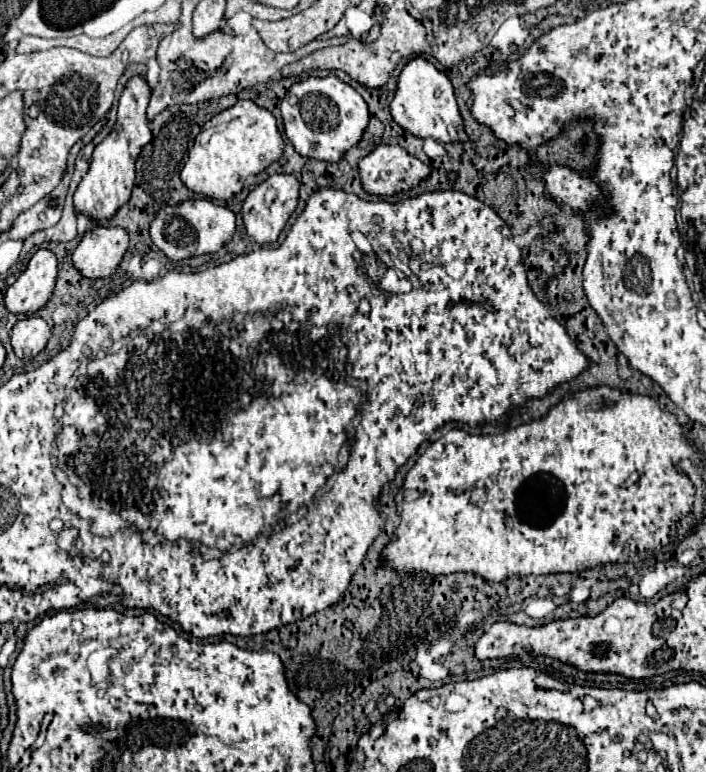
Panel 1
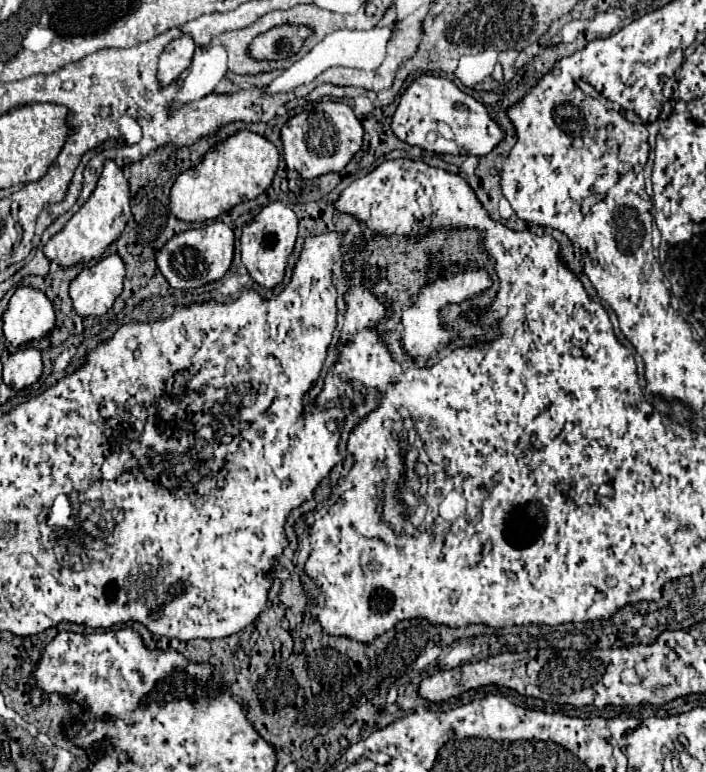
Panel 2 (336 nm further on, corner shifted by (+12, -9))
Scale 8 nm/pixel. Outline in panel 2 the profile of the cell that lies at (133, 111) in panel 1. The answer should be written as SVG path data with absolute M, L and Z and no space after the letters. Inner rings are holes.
M108 159L104 161L102 175L96 183L96 189L86 199L86 203L80 207L78 213L72 215L72 219L66 221L62 231L58 231L46 245L44 255L50 261L60 263L62 267L70 267L78 261L90 261L94 257L100 257L104 249L118 239L122 233L126 221L130 219L130 181L124 175L124 169L116 165L116 161Z

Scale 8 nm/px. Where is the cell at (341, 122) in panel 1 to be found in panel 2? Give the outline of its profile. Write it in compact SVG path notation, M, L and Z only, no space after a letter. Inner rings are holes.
M318 101L314 109L302 111L284 123L280 131L284 161L288 169L296 169L304 179L314 179L324 173L342 171L352 159L352 155L360 149L362 135L364 129L346 103Z

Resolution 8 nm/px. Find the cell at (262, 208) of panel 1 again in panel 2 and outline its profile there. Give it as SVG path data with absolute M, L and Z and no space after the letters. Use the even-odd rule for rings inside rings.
M280 201L266 205L252 221L248 221L242 227L242 237L240 237L242 263L246 265L250 277L256 283L272 289L282 281L288 255L292 253L294 243L296 243L296 233L298 233L298 219L296 219L294 211Z

